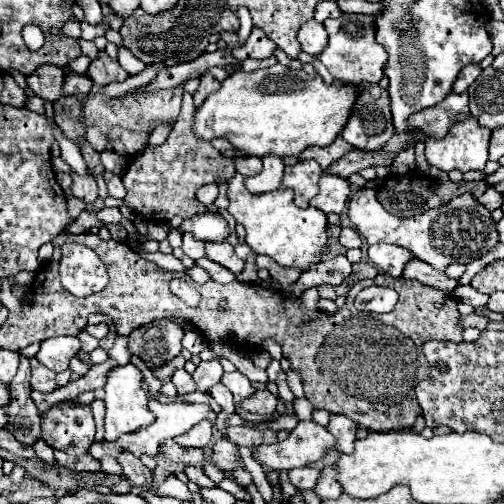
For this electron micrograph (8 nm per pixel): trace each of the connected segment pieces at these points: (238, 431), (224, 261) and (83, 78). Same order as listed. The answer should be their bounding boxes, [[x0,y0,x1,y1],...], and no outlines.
[[228,427,276,447],[206,241,244,275],[64,71,92,97]]

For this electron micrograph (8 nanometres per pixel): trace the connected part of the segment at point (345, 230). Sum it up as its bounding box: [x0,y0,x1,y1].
[340,227,362,249]

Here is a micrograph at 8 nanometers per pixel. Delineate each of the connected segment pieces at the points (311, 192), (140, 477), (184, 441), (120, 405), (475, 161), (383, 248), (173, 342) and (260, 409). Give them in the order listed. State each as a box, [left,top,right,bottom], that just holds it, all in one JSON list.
[[280,161,322,207],[116,451,152,487],[174,419,212,447],[104,365,154,441],[426,115,490,173],[368,243,412,277],[128,319,182,369],[236,389,276,415]]

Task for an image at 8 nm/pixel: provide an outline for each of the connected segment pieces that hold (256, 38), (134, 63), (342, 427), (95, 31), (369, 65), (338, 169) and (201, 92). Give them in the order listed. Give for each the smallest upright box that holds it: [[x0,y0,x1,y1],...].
[[232,27,276,59],[118,45,146,75],[328,415,358,453],[80,23,108,39],[318,13,388,87],[324,151,394,179],[194,73,220,107]]

